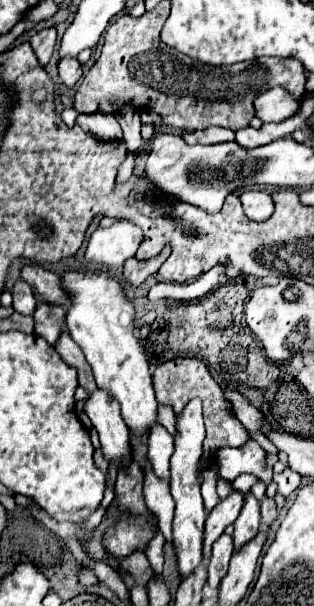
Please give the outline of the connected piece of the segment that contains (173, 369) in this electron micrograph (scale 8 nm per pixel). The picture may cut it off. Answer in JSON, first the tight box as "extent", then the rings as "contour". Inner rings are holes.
{"extent":[152,358,252,468],"contour":[[[174,358],[174,360],[162,362],[152,372],[152,380],[154,380],[154,390],[156,390],[156,400],[160,404],[172,406],[176,416],[186,408],[186,402],[190,402],[190,398],[202,400],[204,422],[206,422],[206,438],[204,438],[204,452],[200,458],[200,468],[214,464],[218,450],[222,450],[226,446],[240,448],[248,440],[252,440],[248,430],[236,418],[234,404],[224,396],[224,390],[214,382],[214,378],[210,376],[210,372],[202,360],[198,360],[198,358]]]}

